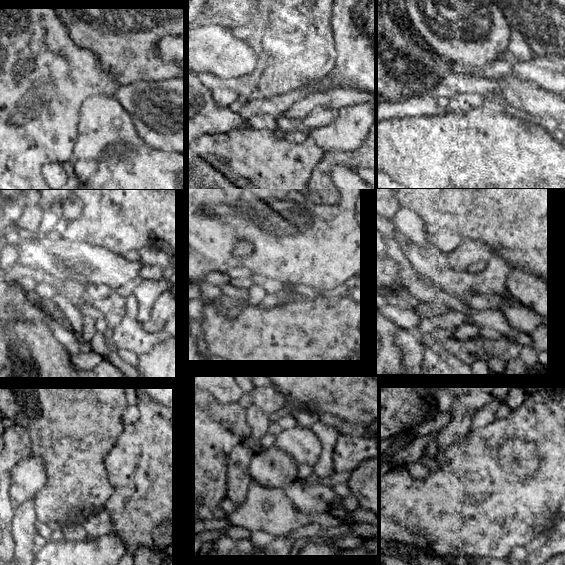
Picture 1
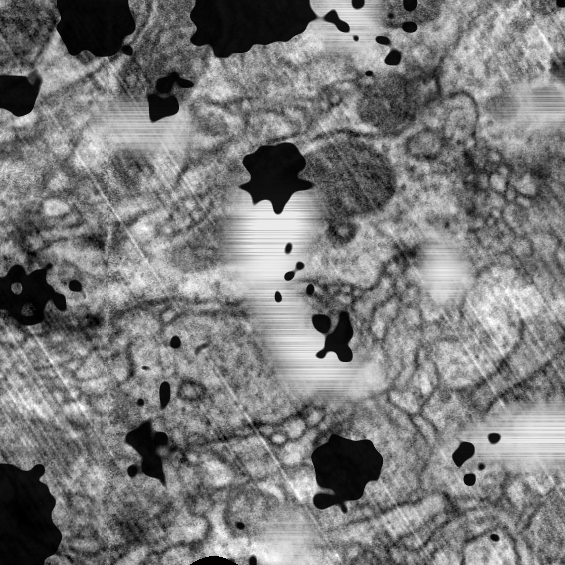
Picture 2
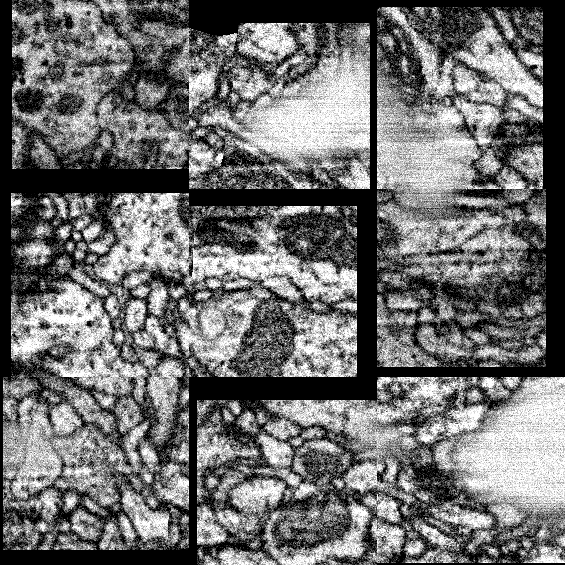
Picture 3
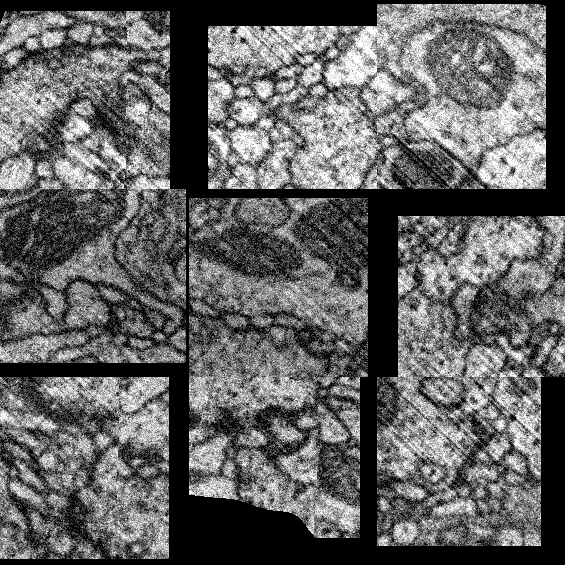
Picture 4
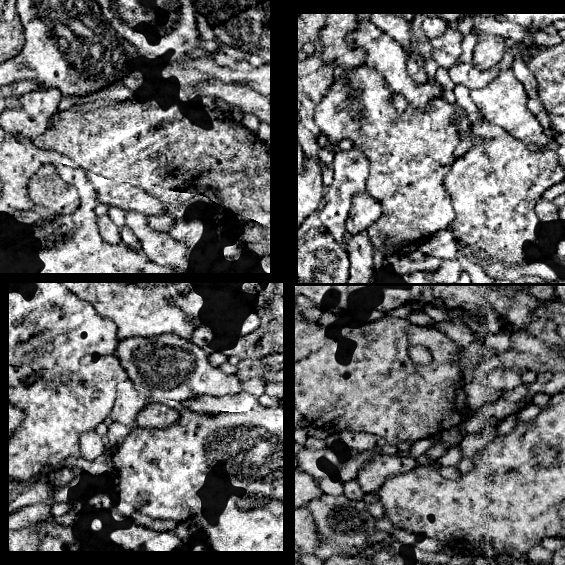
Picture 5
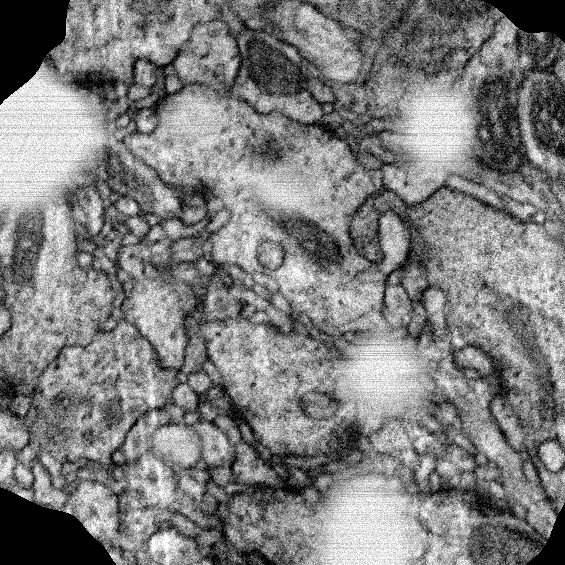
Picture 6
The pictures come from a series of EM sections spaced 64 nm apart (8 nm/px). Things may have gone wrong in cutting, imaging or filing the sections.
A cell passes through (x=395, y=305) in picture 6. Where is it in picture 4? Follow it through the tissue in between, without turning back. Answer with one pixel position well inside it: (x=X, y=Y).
(x=197, y=214)

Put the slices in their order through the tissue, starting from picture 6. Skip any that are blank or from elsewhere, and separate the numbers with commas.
6, 1, 5, 4, 2, 3

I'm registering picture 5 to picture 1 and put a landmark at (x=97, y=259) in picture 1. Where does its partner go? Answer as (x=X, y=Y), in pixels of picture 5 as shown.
(x=139, y=532)

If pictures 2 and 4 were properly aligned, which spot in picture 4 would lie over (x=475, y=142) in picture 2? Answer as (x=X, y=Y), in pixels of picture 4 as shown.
(x=487, y=405)

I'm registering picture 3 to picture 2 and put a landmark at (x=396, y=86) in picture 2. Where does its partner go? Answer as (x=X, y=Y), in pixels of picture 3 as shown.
(x=178, y=86)

